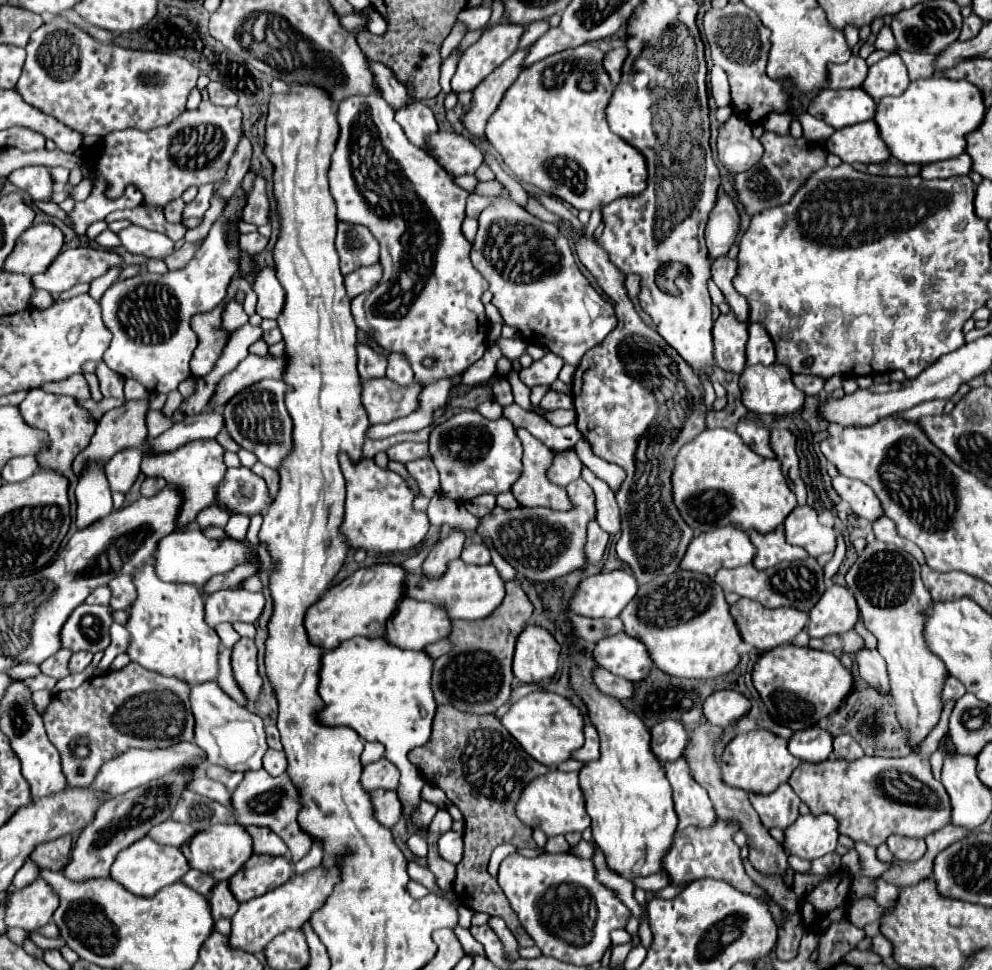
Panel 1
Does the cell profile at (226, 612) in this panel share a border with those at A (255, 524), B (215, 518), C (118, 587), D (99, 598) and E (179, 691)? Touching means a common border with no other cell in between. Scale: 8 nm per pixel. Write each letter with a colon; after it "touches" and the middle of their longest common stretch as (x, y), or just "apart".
A: apart
B: apart
C: apart
D: apart
E: apart

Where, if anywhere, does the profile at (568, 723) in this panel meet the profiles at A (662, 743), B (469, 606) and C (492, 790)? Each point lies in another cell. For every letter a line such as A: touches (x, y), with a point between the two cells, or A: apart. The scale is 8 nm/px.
A: apart
B: apart
C: touches (520, 746)

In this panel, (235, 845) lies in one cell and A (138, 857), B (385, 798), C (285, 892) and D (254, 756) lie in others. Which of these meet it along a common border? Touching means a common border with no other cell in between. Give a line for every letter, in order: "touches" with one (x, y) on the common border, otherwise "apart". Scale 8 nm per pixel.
A: touches (186, 857)
B: apart
C: apart
D: apart

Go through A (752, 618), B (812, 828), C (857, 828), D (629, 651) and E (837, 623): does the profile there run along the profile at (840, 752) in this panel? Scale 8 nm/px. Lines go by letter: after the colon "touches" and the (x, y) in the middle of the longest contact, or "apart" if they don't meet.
A: apart
B: apart
C: touches (846, 760)
D: apart
E: apart

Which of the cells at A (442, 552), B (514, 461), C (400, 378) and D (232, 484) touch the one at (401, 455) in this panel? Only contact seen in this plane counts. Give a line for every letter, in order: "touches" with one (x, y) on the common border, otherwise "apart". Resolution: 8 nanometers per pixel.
A: apart
B: touches (428, 448)
C: apart
D: apart

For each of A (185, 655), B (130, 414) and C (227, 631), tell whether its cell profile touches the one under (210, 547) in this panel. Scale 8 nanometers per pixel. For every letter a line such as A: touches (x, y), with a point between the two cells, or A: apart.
A: touches (170, 581)
B: apart
C: apart

